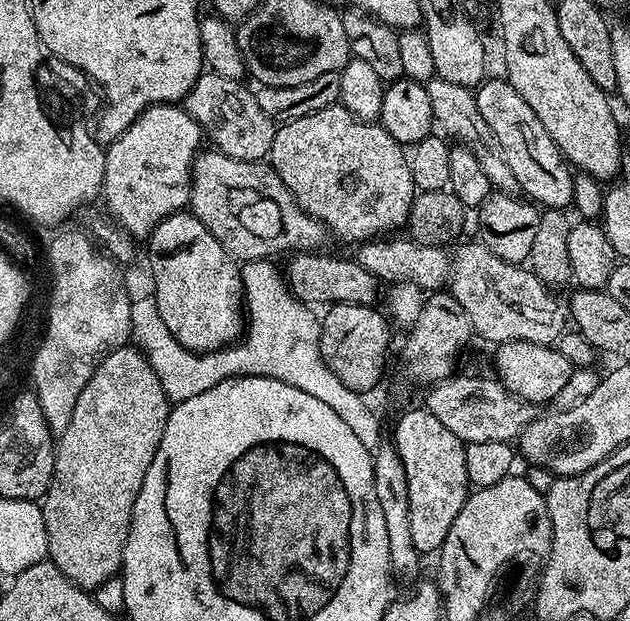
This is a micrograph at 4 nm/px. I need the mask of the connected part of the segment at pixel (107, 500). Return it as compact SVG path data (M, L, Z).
M124 345L103 358L85 389L81 389L69 425L58 432L53 477L41 500L47 553L49 562L57 565L69 582L84 591L94 592L105 581L120 574L133 505L137 493L141 493L141 485L145 485L145 473L149 473L157 445L161 445L161 433L165 433L165 421L171 409L172 404L165 389L161 389L161 381L157 381L157 373L153 373L147 356L134 345Z

